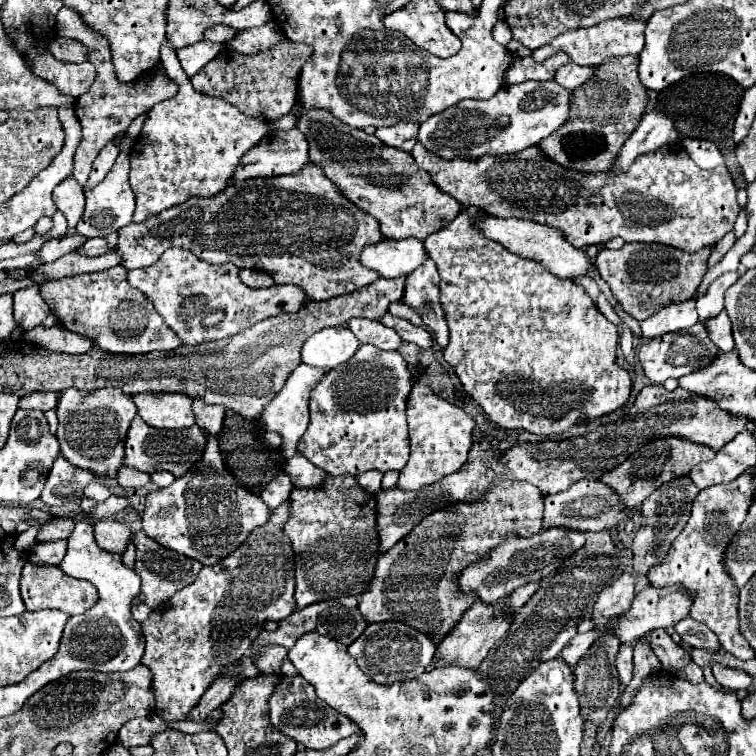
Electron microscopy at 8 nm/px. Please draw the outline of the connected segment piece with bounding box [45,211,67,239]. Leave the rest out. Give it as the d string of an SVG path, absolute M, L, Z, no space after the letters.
M55 213L53 215L53 231L51 231L51 235L49 237L45 237L45 239L53 239L53 237L61 237L61 235L65 235L67 233L67 219L65 219L65 215L63 213Z

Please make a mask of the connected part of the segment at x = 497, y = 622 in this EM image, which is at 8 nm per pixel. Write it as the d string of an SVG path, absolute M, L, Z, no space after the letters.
M473 603L463 617L459 619L459 623L451 629L451 633L441 641L441 645L437 647L435 653L435 667L449 667L449 665L457 665L457 667L467 667L467 669L477 669L481 665L481 661L485 659L485 655L489 653L489 649L507 633L511 625L509 617L495 617L493 615L493 607L485 605L485 603Z

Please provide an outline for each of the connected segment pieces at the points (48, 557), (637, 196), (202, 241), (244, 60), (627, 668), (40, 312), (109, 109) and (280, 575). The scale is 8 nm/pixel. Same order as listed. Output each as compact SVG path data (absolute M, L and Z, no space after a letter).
M53 541L53 543L37 543L31 549L29 563L41 563L41 565L59 565L63 555L67 551L65 541Z
M417 143L411 151L415 163L423 167L433 179L433 183L453 199L457 199L463 207L479 207L487 215L493 217L519 217L529 221L539 221L541 225L551 225L563 233L563 237L573 247L601 247L605 241L613 237L623 237L625 241L643 241L643 243L663 243L677 247L687 253L695 253L703 247L717 245L731 229L741 211L737 203L737 187L725 165L715 169L699 169L687 151L681 145L667 145L657 151L639 155L627 173L591 173L579 175L559 167L553 161L547 161L537 147L529 147L523 155L515 155L511 161L485 155L475 161L453 159L445 161L433 153L429 153L421 143Z
M307 163L299 175L281 175L271 179L247 179L229 185L223 193L205 199L189 199L159 215L149 217L143 223L129 223L119 229L119 241L115 251L123 255L127 269L139 269L155 263L169 247L181 247L193 251L207 263L235 263L237 267L267 271L277 285L301 285L309 299L325 301L351 293L377 279L377 273L359 263L359 253L369 243L383 239L379 223L373 215L357 209L349 199L339 195L339 189L321 173L319 167Z
M289 39L255 55L241 55L237 51L231 51L231 47L225 47L211 63L207 63L207 67L191 77L191 85L197 93L221 97L235 105L241 113L271 123L291 111L297 97L297 77L303 63L311 55L311 47L303 43L291 43Z
M633 645L619 647L619 655L615 657L615 667L619 671L619 683L627 685L633 677Z
M31 285L27 289L15 291L13 301L15 301L15 321L23 329L37 327L49 313L49 307L41 297L39 285Z
M63 7L57 13L55 29L57 29L59 37L67 37L67 39L75 39L75 41L83 43L87 47L87 53L89 53L87 61L91 61L97 69L97 77L95 77L93 85L89 87L87 93L83 93L75 101L75 107L73 107L79 121L81 121L81 127L83 127L83 139L81 139L81 143L75 151L75 159L73 159L73 177L83 187L89 179L93 159L105 147L105 143L109 143L115 135L123 133L137 115L149 111L159 101L171 99L177 93L177 85L171 83L171 79L167 75L143 75L131 83L121 83L115 77L115 69L111 65L111 51L109 51L109 45L105 43L105 39L95 35L95 31L91 31L83 23L81 15L77 15L77 11L73 11L69 7Z
M289 499L281 503L277 509L273 509L271 519L263 527L255 527L255 531L251 531L251 535L229 557L225 557L213 567L203 567L197 579L189 587L177 591L173 595L173 601L163 603L163 607L153 609L147 621L141 623L145 641L147 641L147 649L143 653L141 665L147 665L147 669L151 669L151 677L153 677L151 687L157 701L155 713L159 717L167 721L183 721L187 713L195 707L195 703L201 699L201 695L215 681L221 667L245 655L245 651L253 645L259 631L263 629L265 621L275 617L275 613L277 613L277 621L293 613L295 609L295 561L293 561L295 553L291 551L291 539L287 539L283 531L283 525L287 523L287 519L289 519Z

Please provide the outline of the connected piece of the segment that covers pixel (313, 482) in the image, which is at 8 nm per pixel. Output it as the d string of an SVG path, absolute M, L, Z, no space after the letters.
M301 455L287 459L283 471L291 477L291 483L297 489L319 489L323 487L327 477L325 471L319 471L319 467L315 467L309 459L303 459Z

